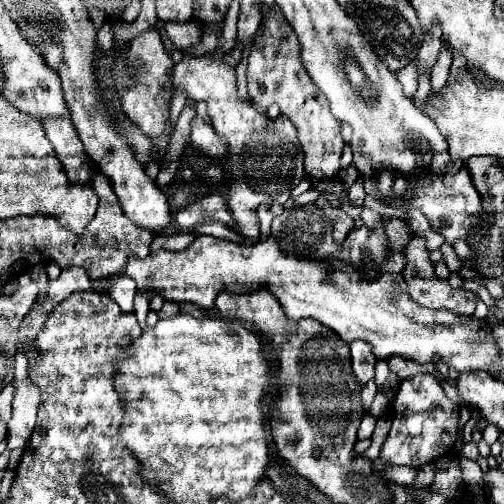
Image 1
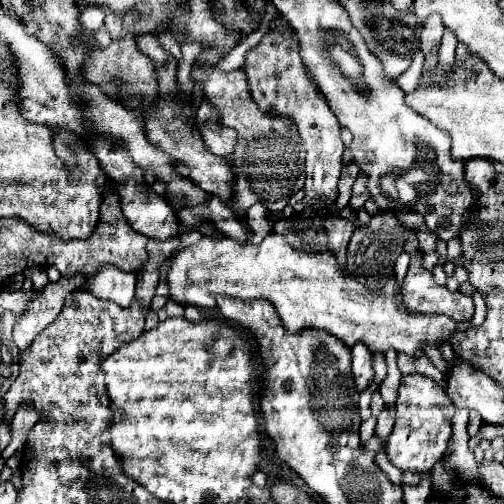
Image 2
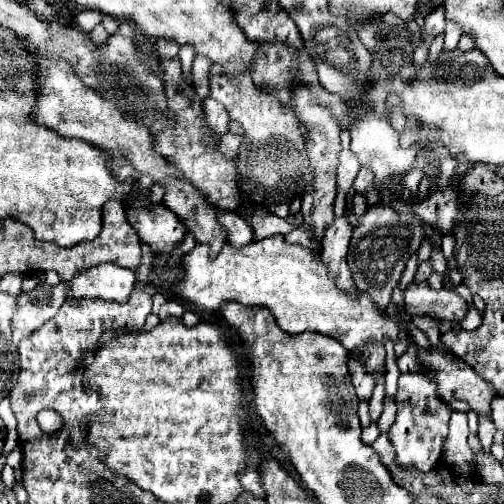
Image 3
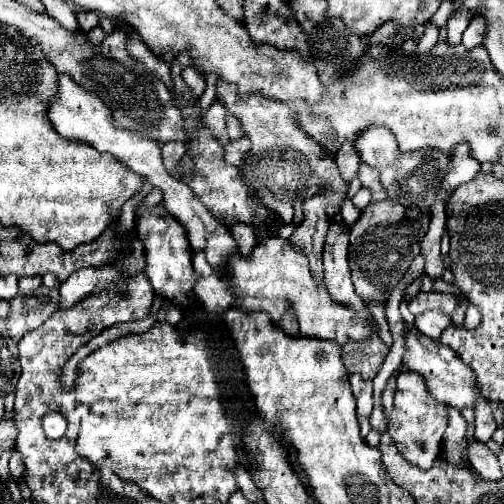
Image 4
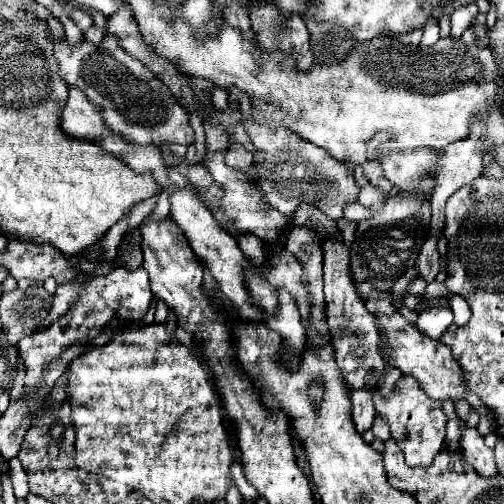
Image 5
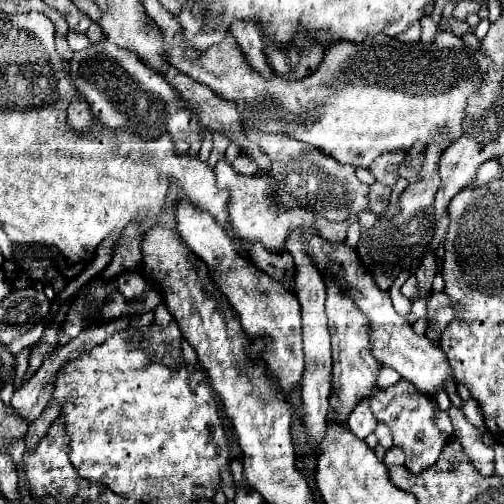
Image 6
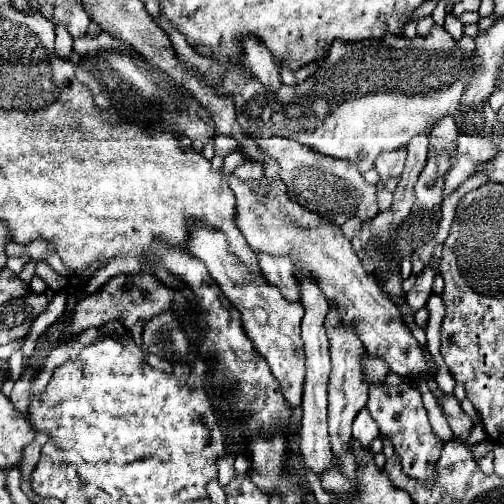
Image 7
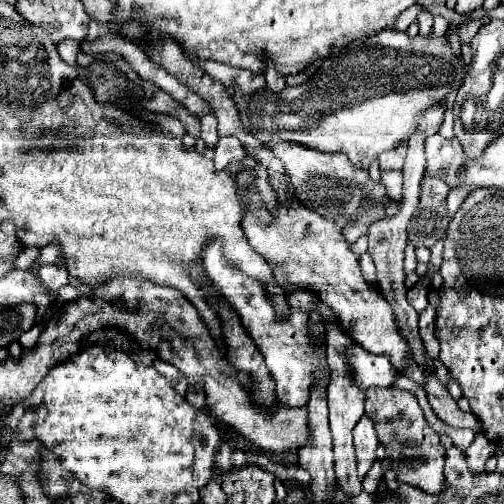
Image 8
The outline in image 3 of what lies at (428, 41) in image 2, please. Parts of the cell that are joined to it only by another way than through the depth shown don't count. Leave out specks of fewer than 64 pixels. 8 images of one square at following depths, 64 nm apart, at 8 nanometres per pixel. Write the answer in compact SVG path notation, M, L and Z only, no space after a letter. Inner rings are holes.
M434 10L430 12L426 18L424 18L424 30L422 30L422 40L426 40L426 36L438 36L444 32L444 26L446 26L446 20L444 20L444 14L440 10Z

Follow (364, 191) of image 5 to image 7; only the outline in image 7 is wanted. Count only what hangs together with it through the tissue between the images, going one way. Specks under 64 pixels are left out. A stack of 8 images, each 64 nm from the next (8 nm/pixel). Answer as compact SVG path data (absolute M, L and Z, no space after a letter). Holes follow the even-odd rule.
M378 184L377 198L379 210L384 211L390 208L393 199L393 194L392 192L388 191L385 187L383 187L381 184Z

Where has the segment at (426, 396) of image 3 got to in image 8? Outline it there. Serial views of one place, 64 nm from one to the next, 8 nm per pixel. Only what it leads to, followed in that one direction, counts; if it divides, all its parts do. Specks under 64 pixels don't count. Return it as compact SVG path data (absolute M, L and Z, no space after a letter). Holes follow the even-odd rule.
M398 386L368 388L366 390L366 414L374 420L378 440L386 446L392 470L396 470L400 482L416 484L426 492L440 492L444 488L444 446L438 434L430 428L416 396Z

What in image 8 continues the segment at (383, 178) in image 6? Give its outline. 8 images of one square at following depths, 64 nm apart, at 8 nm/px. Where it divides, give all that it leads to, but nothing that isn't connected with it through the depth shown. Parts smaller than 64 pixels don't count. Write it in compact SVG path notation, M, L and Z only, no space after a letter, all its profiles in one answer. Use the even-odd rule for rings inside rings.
M402 144L400 148L388 150L378 158L380 170L402 170L404 158L406 158L406 144Z

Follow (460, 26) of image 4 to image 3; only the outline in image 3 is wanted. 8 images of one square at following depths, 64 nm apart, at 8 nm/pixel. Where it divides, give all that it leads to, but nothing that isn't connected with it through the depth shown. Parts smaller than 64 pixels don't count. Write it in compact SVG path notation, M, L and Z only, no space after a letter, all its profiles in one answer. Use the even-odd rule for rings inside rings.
M446 22L446 32L444 32L444 52L450 52L456 48L460 40L460 28L456 28L456 24L448 24Z

